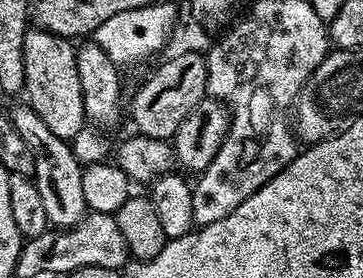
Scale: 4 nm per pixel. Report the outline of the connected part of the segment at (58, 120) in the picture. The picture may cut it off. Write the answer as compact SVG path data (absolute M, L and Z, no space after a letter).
M27 30L24 37L24 77L26 78L25 98L28 106L56 133L56 137L72 141L76 133L87 126L84 113L84 93L80 89L80 73L76 47L71 40L62 39L47 31Z

